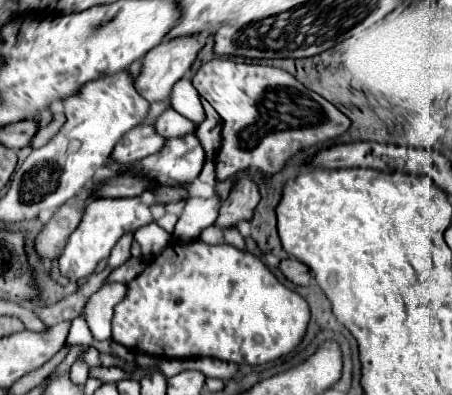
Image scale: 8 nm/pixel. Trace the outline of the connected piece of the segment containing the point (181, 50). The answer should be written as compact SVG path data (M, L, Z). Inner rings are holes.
M191 36L191 38L173 38L173 40L163 40L163 44L155 46L153 50L147 52L147 56L143 58L141 64L141 74L135 78L135 90L145 96L145 100L149 104L153 102L165 102L169 104L171 100L171 92L173 86L189 72L197 52L201 48L199 36Z

